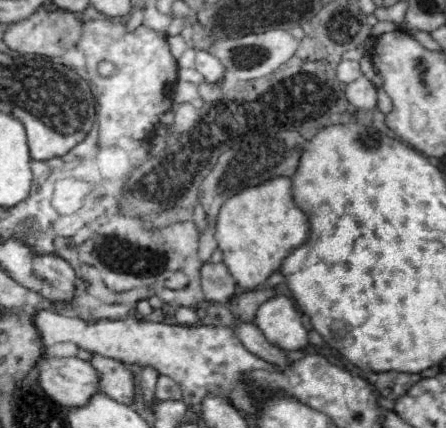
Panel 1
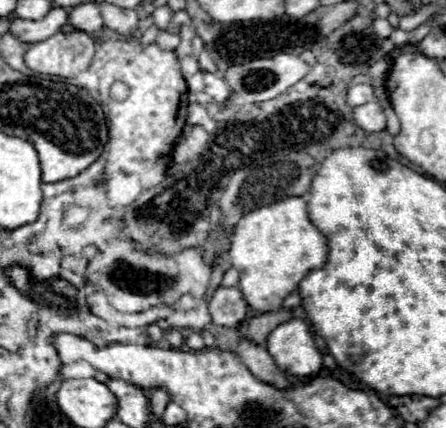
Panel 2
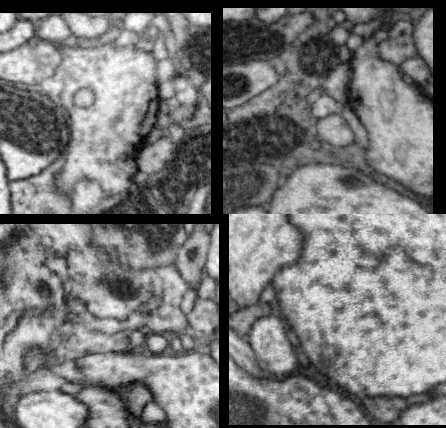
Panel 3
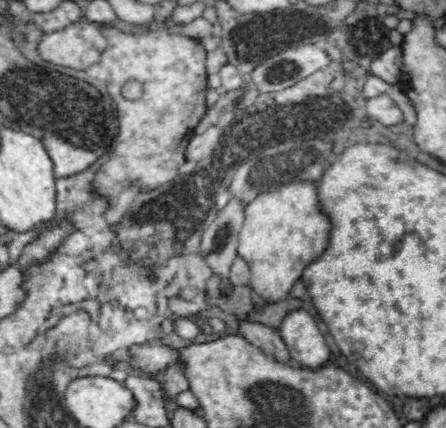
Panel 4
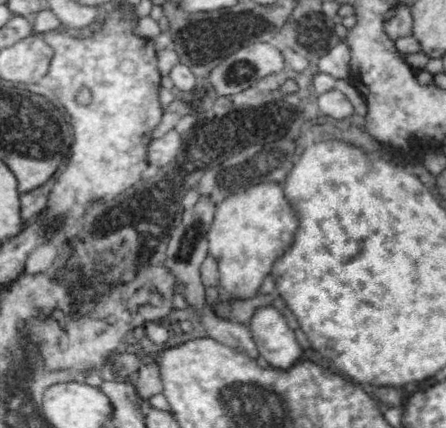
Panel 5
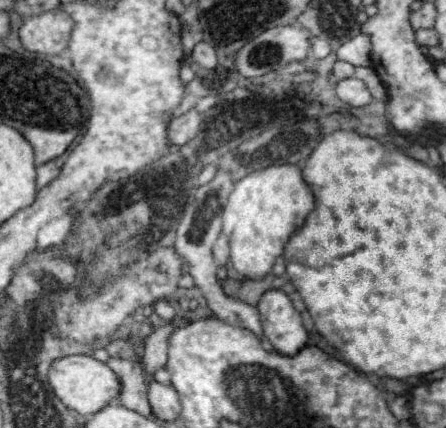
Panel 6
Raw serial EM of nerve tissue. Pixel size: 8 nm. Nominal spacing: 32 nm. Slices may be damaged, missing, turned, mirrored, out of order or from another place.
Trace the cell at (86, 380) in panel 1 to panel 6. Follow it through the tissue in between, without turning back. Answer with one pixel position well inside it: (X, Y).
(84, 385)

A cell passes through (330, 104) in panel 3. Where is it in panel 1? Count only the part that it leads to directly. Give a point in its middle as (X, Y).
(347, 71)

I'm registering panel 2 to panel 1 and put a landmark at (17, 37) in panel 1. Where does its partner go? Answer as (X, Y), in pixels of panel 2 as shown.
(35, 58)

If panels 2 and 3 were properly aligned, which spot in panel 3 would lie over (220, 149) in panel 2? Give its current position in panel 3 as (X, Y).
(185, 160)

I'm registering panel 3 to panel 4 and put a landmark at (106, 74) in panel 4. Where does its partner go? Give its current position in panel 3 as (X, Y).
(58, 86)

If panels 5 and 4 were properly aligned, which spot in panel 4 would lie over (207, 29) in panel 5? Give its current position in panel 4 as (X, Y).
(257, 29)

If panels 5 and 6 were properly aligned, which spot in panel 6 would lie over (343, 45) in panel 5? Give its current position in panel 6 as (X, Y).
(366, 34)

